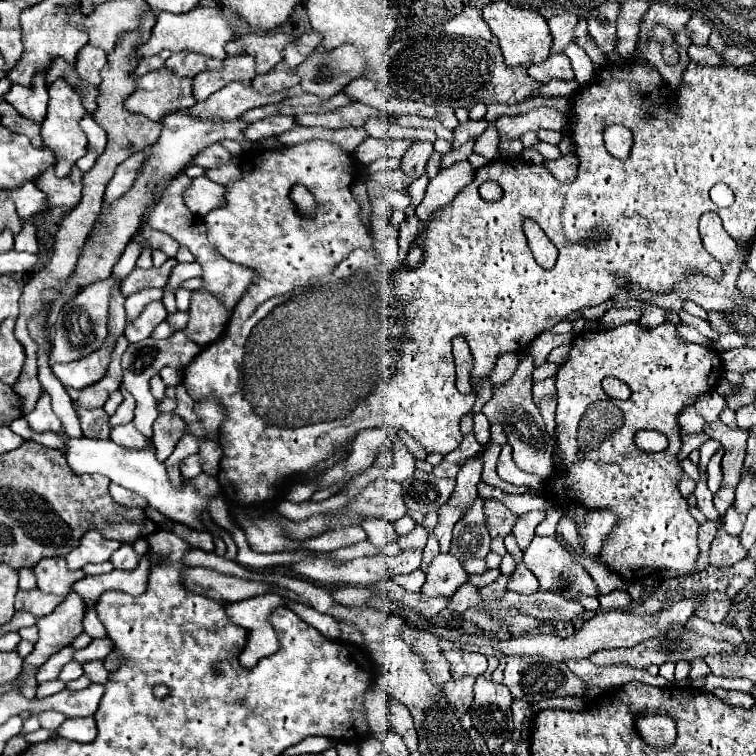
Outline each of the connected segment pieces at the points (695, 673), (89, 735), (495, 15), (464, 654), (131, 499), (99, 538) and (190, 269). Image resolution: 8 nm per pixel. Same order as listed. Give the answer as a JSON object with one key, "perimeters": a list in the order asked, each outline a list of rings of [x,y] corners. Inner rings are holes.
{"perimeters":[[[[693,659],[691,661],[691,671],[689,671],[689,679],[697,679],[697,677],[705,677],[709,675],[711,669],[707,667],[707,663],[703,659]]],[[[77,717],[77,719],[67,719],[59,729],[59,737],[65,737],[69,741],[77,743],[89,743],[97,737],[97,725],[93,717]]],[[[497,1],[497,3],[489,3],[483,9],[483,19],[493,31],[493,35],[499,39],[499,47],[507,65],[535,65],[535,63],[543,63],[543,59],[551,55],[553,37],[547,21],[539,13],[513,7],[507,1]]],[[[445,651],[445,659],[451,663],[451,675],[453,679],[461,677],[479,677],[487,669],[487,659],[481,653],[469,653],[469,651]]],[[[115,483],[109,485],[109,493],[111,493],[113,501],[119,503],[119,505],[123,505],[123,507],[139,507],[139,509],[145,509],[147,507],[147,501],[145,499],[139,499],[139,495],[135,495],[129,489],[119,487]]],[[[87,531],[87,535],[81,537],[81,543],[75,551],[71,551],[65,561],[71,571],[81,569],[87,563],[103,563],[109,561],[111,553],[119,547],[119,541],[105,539],[99,531]]],[[[179,263],[175,269],[173,269],[173,273],[171,273],[171,277],[169,277],[169,283],[167,283],[167,289],[177,289],[185,279],[191,279],[191,277],[201,277],[201,267],[197,265],[197,263]]]]}

